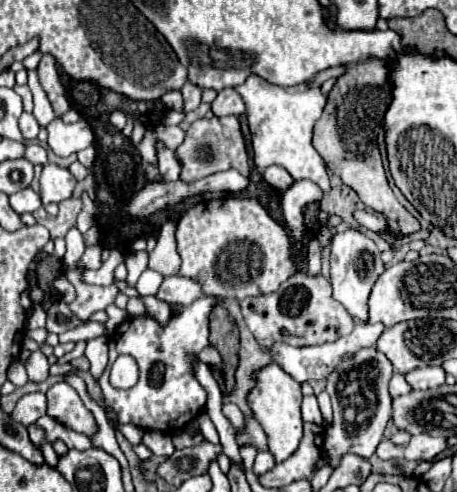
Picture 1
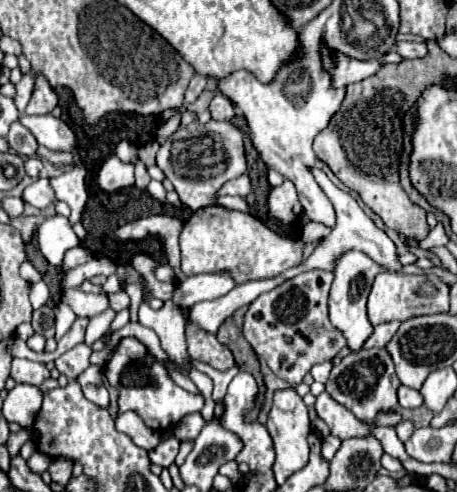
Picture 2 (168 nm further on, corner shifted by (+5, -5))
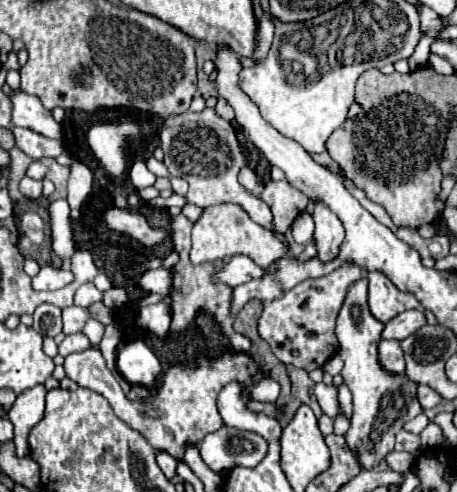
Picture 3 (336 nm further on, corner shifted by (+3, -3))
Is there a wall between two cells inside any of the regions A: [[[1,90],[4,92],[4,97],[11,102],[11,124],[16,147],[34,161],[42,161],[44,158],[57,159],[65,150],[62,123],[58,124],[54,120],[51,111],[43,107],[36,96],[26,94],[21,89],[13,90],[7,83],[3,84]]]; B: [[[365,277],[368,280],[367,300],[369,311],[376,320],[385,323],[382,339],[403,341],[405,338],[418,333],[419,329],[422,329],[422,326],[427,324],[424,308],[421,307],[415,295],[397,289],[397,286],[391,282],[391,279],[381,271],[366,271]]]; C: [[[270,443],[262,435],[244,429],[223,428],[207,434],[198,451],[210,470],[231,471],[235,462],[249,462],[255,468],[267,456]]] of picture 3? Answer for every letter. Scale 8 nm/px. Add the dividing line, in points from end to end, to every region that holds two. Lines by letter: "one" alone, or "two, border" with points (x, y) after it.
A: two, border (12, 127), (26, 127), (62, 141)
B: two, border (420, 306), (407, 309), (385, 323)
C: one

